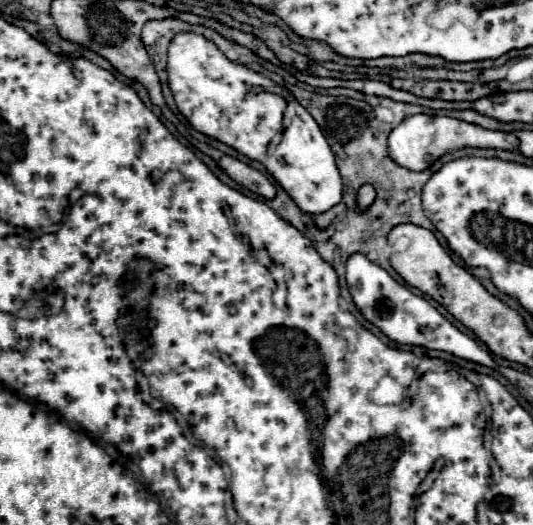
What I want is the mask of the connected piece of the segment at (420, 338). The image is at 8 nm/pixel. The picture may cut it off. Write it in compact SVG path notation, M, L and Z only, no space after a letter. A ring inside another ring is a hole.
M354 253L346 261L346 283L352 293L352 299L360 313L372 321L382 333L386 333L396 343L422 345L428 349L440 349L456 357L486 365L496 369L490 353L484 351L472 337L456 329L444 315L440 315L424 297L414 295L404 285L400 285L376 263L372 263L364 253Z

